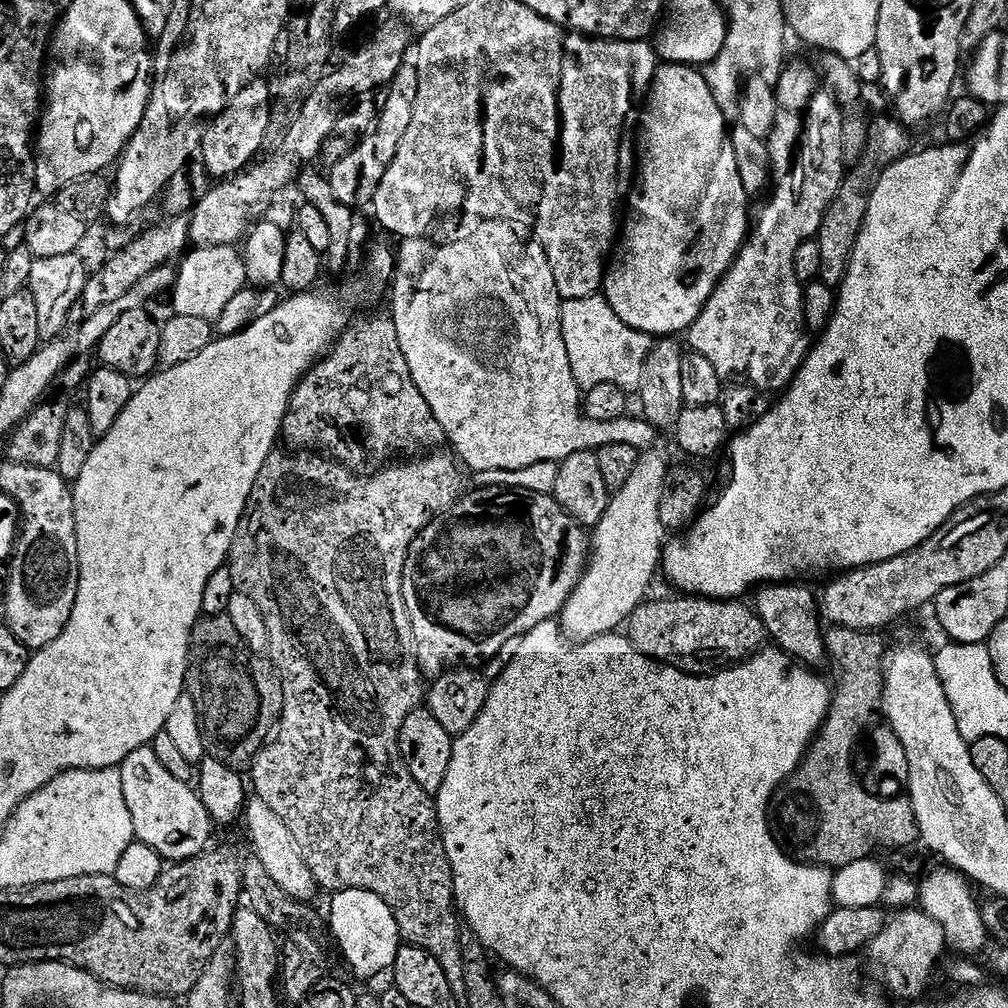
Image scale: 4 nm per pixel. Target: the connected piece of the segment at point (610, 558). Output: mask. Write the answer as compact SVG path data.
M649 450L637 455L630 478L626 478L624 485L611 493L606 514L602 514L602 522L598 522L591 533L588 567L584 569L584 577L578 582L574 594L570 594L564 611L558 617L559 627L569 641L592 640L595 636L615 633L619 629L616 627L619 624L621 627L632 617L633 610L644 603L656 572L658 576L658 569L662 564L662 549L666 543L666 530L660 521L660 503L662 490L670 479L670 473L663 454L656 451Z

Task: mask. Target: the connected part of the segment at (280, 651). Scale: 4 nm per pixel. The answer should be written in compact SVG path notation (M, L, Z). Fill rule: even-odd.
M273 450L266 458L266 466L262 466L262 470L258 470L258 479L254 482L254 490L250 490L250 498L246 502L246 510L242 514L242 522L238 522L238 530L234 534L234 542L232 549L228 555L226 567L230 570L230 578L234 578L234 586L237 592L246 594L250 598L254 598L254 602L258 602L258 610L262 610L262 614L266 618L266 626L270 630L270 646L267 655L276 666L276 671L280 673L280 681L284 687L284 709L280 715L280 722L276 725L274 735L269 739L268 743L260 749L260 753L256 755L256 759L250 765L250 773L252 772L252 780L250 776L250 784L254 789L255 799L266 802L266 806L270 806L270 810L274 810L274 814L278 814L278 818L282 818L282 822L286 822L286 830L290 830L290 834L294 834L294 842L298 842L298 846L302 850L302 858L306 858L306 866L310 866L310 874L314 874L317 885L321 889L324 888L329 894L335 894L342 890L350 890L357 888L358 890L370 890L374 894L378 894L378 898L382 898L382 902L386 902L386 906L390 906L390 910L394 914L394 922L398 922L398 930L400 931L400 939L404 944L413 944L422 950L426 950L426 954L434 954L434 958L438 958L438 966L442 966L442 971L446 973L446 978L450 981L450 990L454 990L454 998L462 1006L466 1005L466 978L464 977L464 959L462 958L462 946L460 945L460 937L462 935L462 920L458 915L458 909L454 899L452 890L452 867L450 866L450 858L446 858L446 846L444 840L440 837L440 823L438 822L438 814L436 813L436 802L433 797L426 794L426 790L422 790L422 786L418 786L418 782L414 782L414 778L410 774L410 770L406 766L406 762L400 753L400 731L402 730L402 722L406 722L406 718L410 718L410 714L415 708L421 707L426 700L426 677L418 666L418 654L416 653L416 643L414 642L414 626L410 626L410 614L406 610L406 598L404 597L404 567L406 566L406 558L410 554L410 546L414 542L414 538L418 538L418 534L422 534L422 530L426 530L426 526L438 514L442 514L450 506L454 506L461 496L465 495L464 476L461 465L458 463L457 457L452 454L443 456L443 451L436 450L431 454L421 455L419 458L408 458L405 464L396 464L393 468L389 466L381 467L373 476L368 476L363 480L363 475L357 474L353 469L346 468L342 464L337 464L335 460L324 454L313 454L308 450Z

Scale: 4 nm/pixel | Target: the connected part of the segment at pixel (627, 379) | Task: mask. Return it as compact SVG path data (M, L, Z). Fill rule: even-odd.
M599 293L563 301L560 321L574 380L581 391L602 384L616 385L627 392L639 389L642 372L654 343L653 337L626 326L622 318L614 313L608 300Z

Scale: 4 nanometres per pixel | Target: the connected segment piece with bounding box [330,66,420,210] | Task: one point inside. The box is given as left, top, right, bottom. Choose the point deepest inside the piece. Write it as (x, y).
(355, 179)

